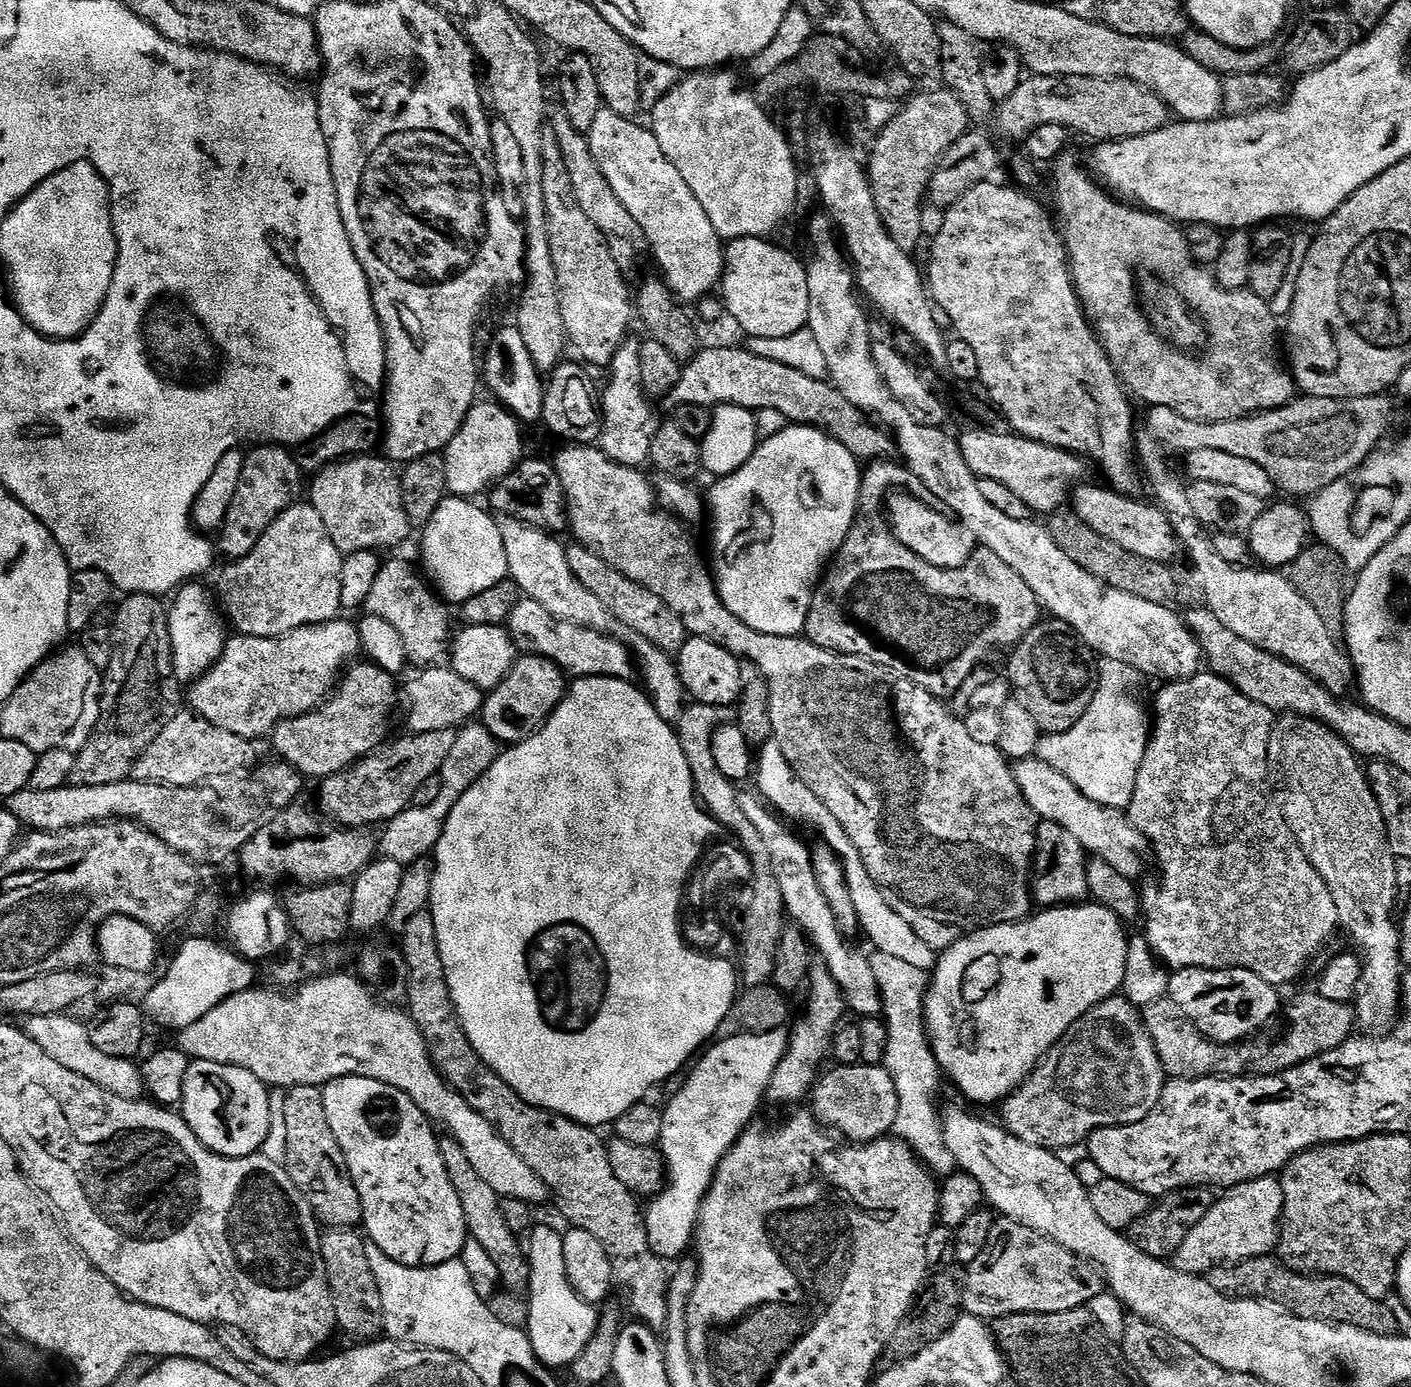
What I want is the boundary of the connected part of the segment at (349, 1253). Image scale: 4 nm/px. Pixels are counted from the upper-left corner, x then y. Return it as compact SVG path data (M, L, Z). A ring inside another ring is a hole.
M333 1228L320 1237L320 1253L326 1266L326 1278L334 1302L336 1327L342 1333L353 1336L356 1342L371 1342L383 1333L382 1294L366 1259L366 1240L359 1231Z

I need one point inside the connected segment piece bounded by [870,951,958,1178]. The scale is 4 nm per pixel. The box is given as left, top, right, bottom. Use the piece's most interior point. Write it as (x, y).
(904, 988)

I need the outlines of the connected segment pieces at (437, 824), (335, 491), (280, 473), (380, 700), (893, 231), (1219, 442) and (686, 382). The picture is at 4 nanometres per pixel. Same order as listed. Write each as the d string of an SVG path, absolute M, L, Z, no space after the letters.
M472 722L459 729L454 738L454 746L450 746L450 755L446 762L442 762L440 771L440 781L442 791L438 794L438 799L430 802L430 806L421 808L407 808L398 818L389 820L383 825L378 836L378 852L383 859L393 860L402 865L417 864L422 859L431 857L435 853L438 842L442 838L442 830L454 810L454 806L494 766L494 762L499 758L502 751L500 741L490 734L490 730L484 728L483 723Z
M379 455L354 456L323 468L311 477L306 496L312 508L318 510L330 542L344 556L359 552L380 554L383 548L396 548L407 542L408 535L413 535L414 529L402 502L400 472Z
M271 442L261 443L244 457L242 479L238 481L238 490L234 490L234 502L224 519L224 525L218 533L218 552L225 556L225 561L235 562L246 558L254 546L270 530L270 526L305 495L306 476L300 471L300 461L292 456L287 447L277 446Z
M356 662L343 673L338 687L325 699L318 708L311 712L284 720L270 734L272 748L277 752L283 763L289 764L301 777L316 776L323 778L344 772L358 761L363 760L371 752L376 751L389 739L388 719L392 716L396 704L398 708L398 688L396 692L397 677L391 672L382 670L377 664L371 662Z
M921 91L913 95L901 107L905 108L901 112L899 109L893 115L887 127L875 133L876 141L872 144L872 153L869 154L868 160L866 159L868 181L872 184L874 202L878 206L878 214L882 218L884 229L902 251L909 254L915 253L915 248L919 246L920 239L924 236L924 212L920 207L926 204L932 173L935 172L940 159L950 150L950 146L954 146L954 142L958 142L958 138L962 138L970 128L970 117L959 98L953 92L939 91L924 93Z
M1381 394L1331 400L1301 395L1291 404L1269 412L1213 424L1201 424L1169 408L1152 408L1151 431L1173 453L1187 454L1205 448L1250 458L1250 462L1258 462L1262 470L1270 473L1283 491L1285 488L1296 496L1311 498L1330 482L1351 474L1385 443L1384 435L1392 428L1392 404L1388 398Z
M701 347L694 359L683 365L678 386L668 393L667 403L672 406L700 406L709 410L722 404L742 406L754 414L764 410L776 410L782 414L789 425L807 424L810 428L819 428L833 436L850 454L860 462L875 462L888 457L894 452L894 441L879 423L873 422L854 402L850 402L827 379L812 376L810 372L794 369L782 362L772 361L770 358L759 357L748 351L747 347L740 348L708 348Z

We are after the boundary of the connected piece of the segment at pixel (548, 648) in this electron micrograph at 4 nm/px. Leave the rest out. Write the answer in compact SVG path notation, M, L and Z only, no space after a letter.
M527 598L516 603L508 615L506 627L517 653L554 662L569 677L604 676L607 680L631 681L633 653L625 641L623 644L615 640L615 635L556 620L546 606L538 606L538 602Z

